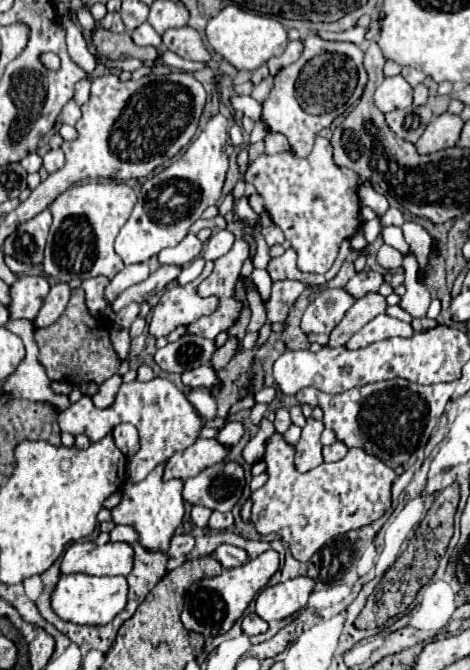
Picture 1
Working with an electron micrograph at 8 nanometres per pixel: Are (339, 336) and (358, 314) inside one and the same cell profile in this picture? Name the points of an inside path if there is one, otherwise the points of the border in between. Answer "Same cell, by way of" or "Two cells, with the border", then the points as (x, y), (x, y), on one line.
Same cell, by way of (350, 326)

